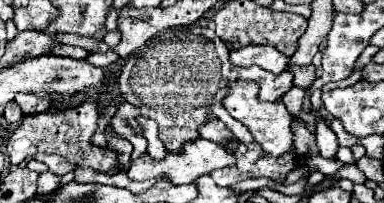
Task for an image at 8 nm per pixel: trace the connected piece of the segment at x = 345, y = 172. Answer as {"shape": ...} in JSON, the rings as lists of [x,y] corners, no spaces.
{"shape":[[[349,164],[349,166],[343,166],[339,172],[335,173],[335,178],[349,178],[353,184],[363,184],[367,178],[365,178],[365,174],[355,166],[355,164]]]}

